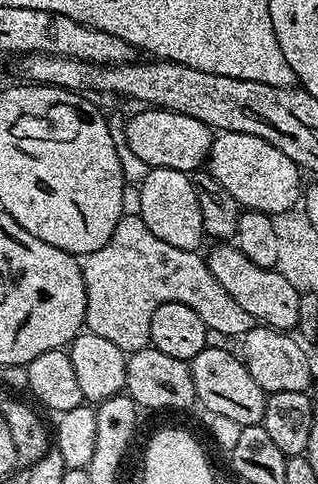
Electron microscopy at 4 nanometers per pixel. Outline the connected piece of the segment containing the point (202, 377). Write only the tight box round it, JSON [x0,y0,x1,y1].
[189,346,268,427]

